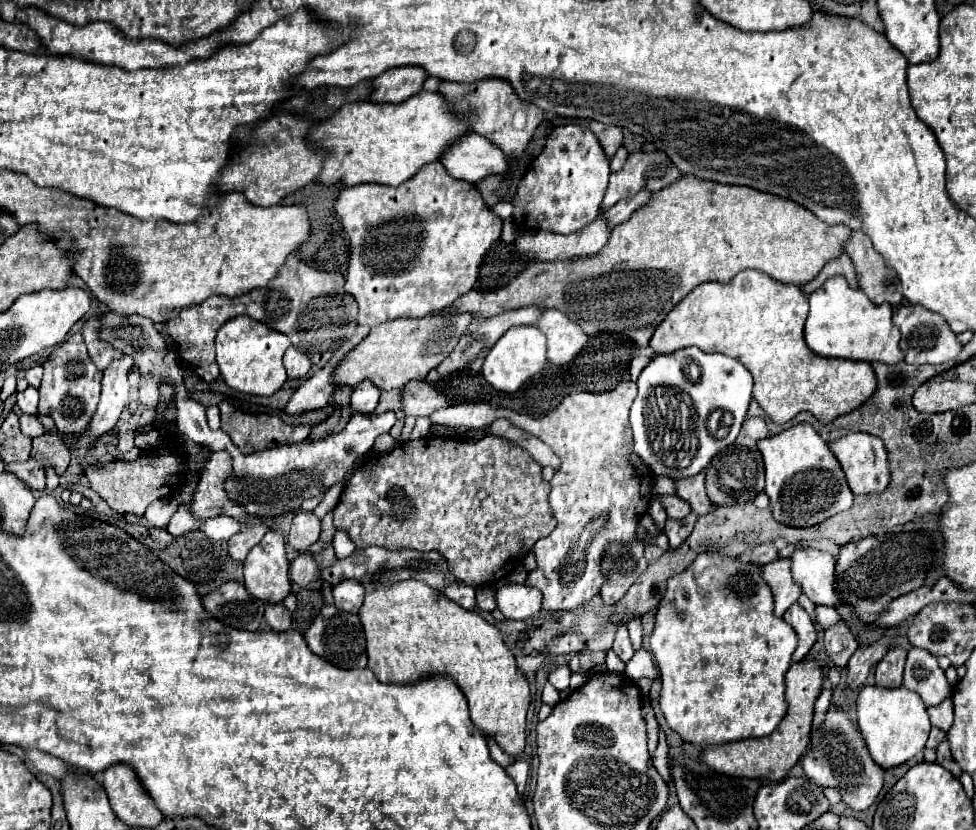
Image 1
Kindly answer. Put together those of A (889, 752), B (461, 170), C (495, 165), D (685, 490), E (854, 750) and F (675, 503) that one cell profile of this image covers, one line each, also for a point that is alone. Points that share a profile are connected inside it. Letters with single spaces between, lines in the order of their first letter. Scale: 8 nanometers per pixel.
A
B C
D
E
F

